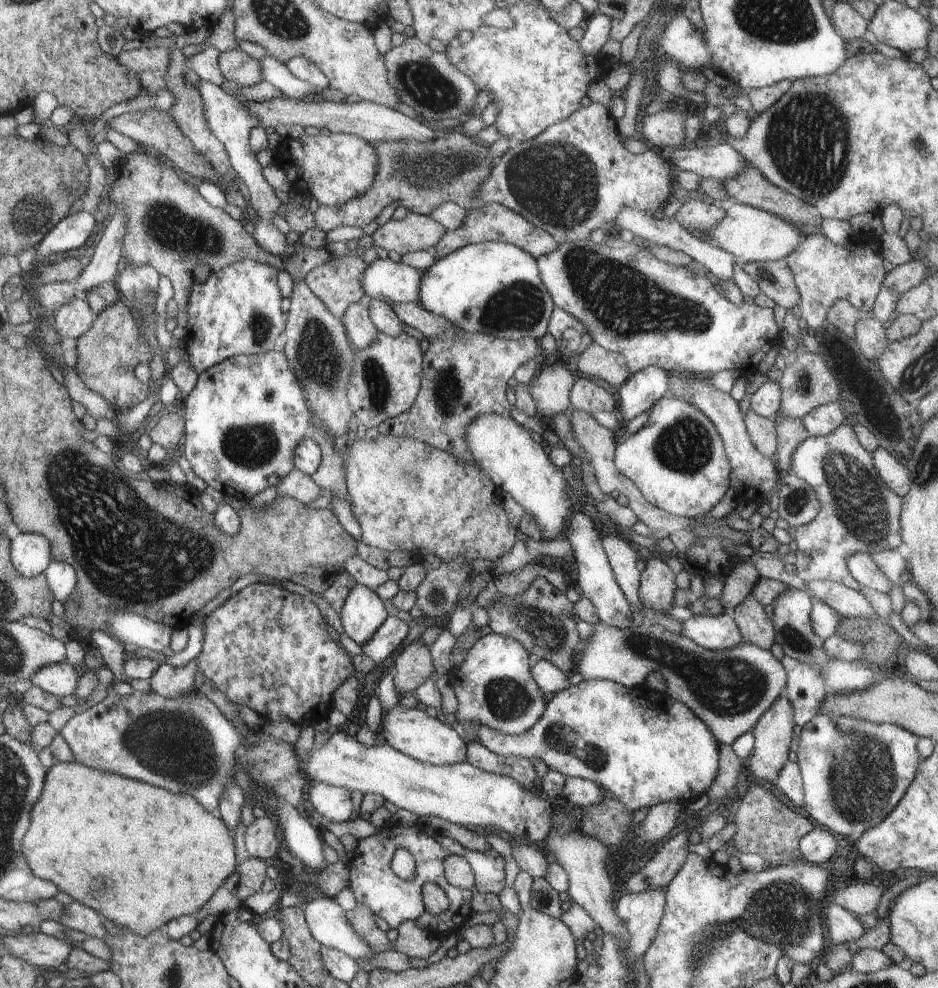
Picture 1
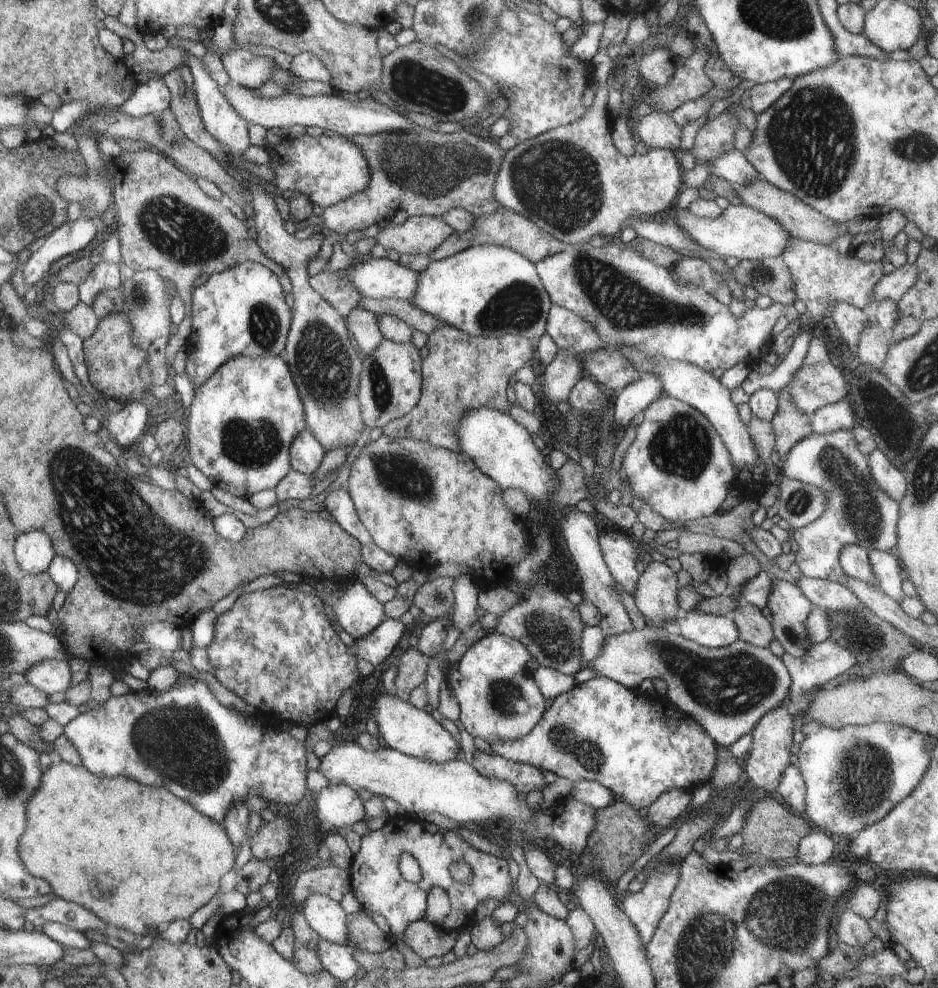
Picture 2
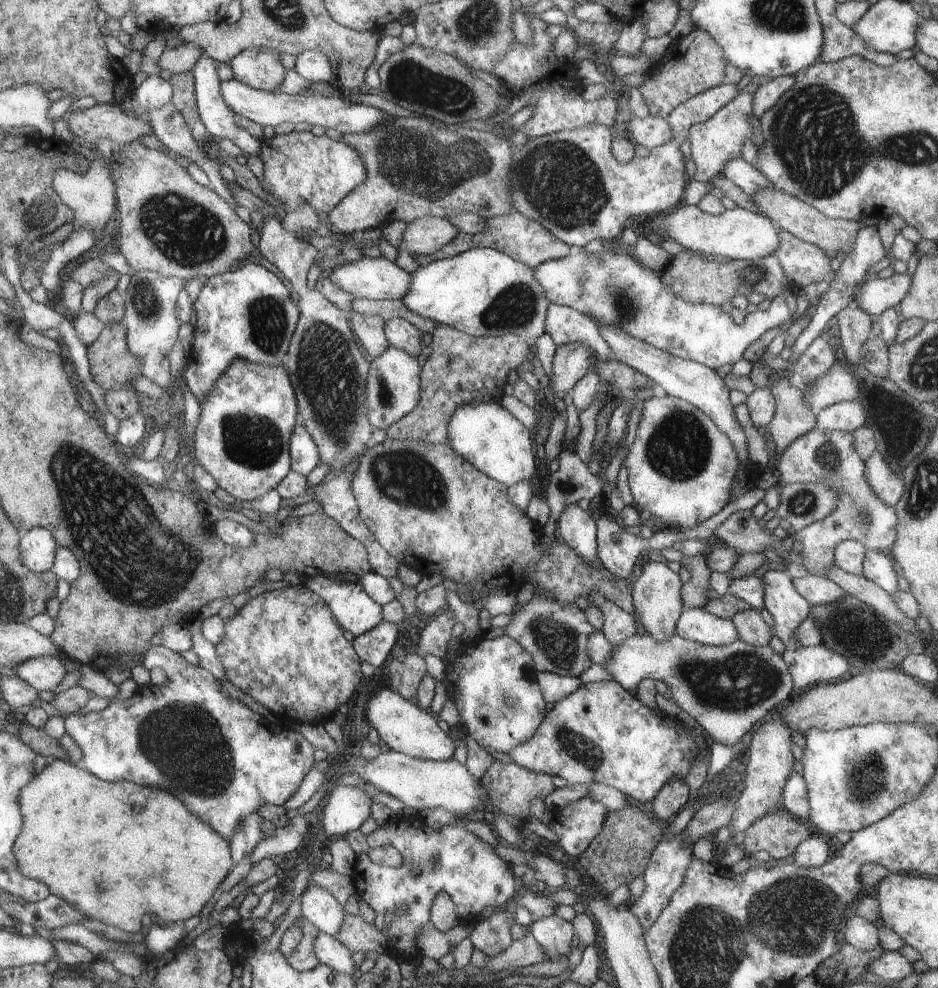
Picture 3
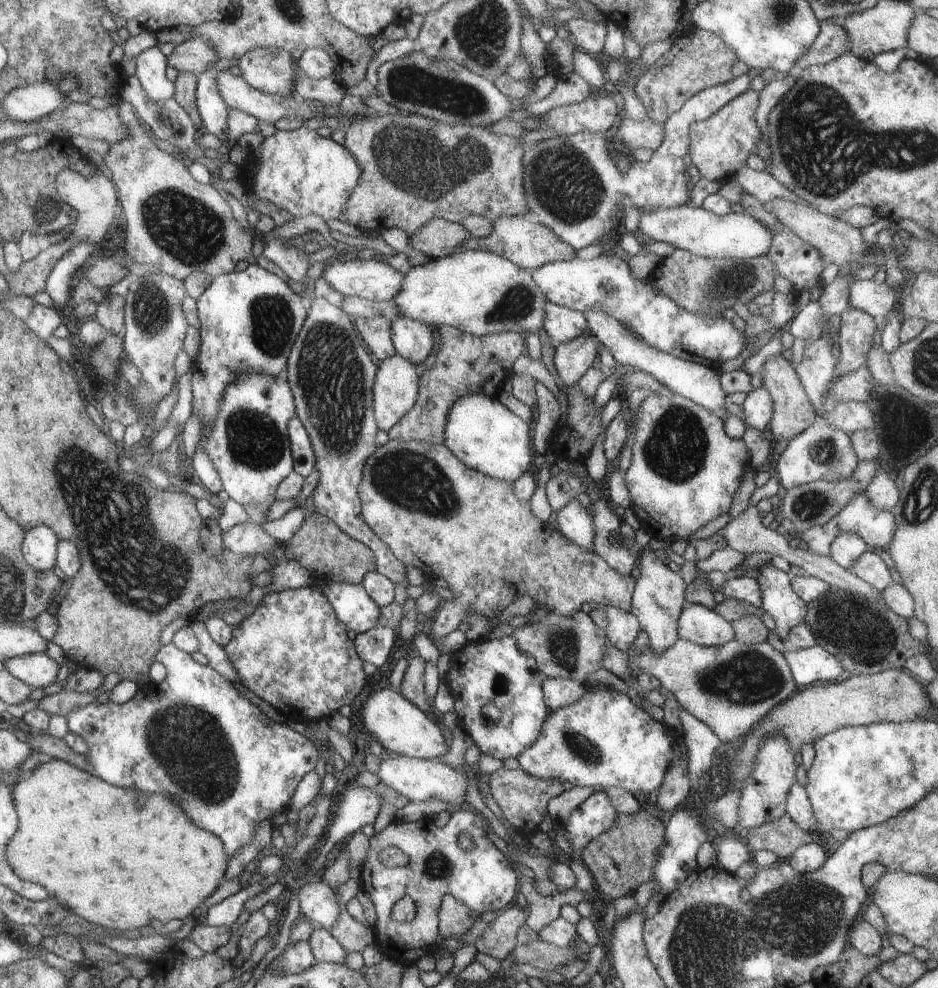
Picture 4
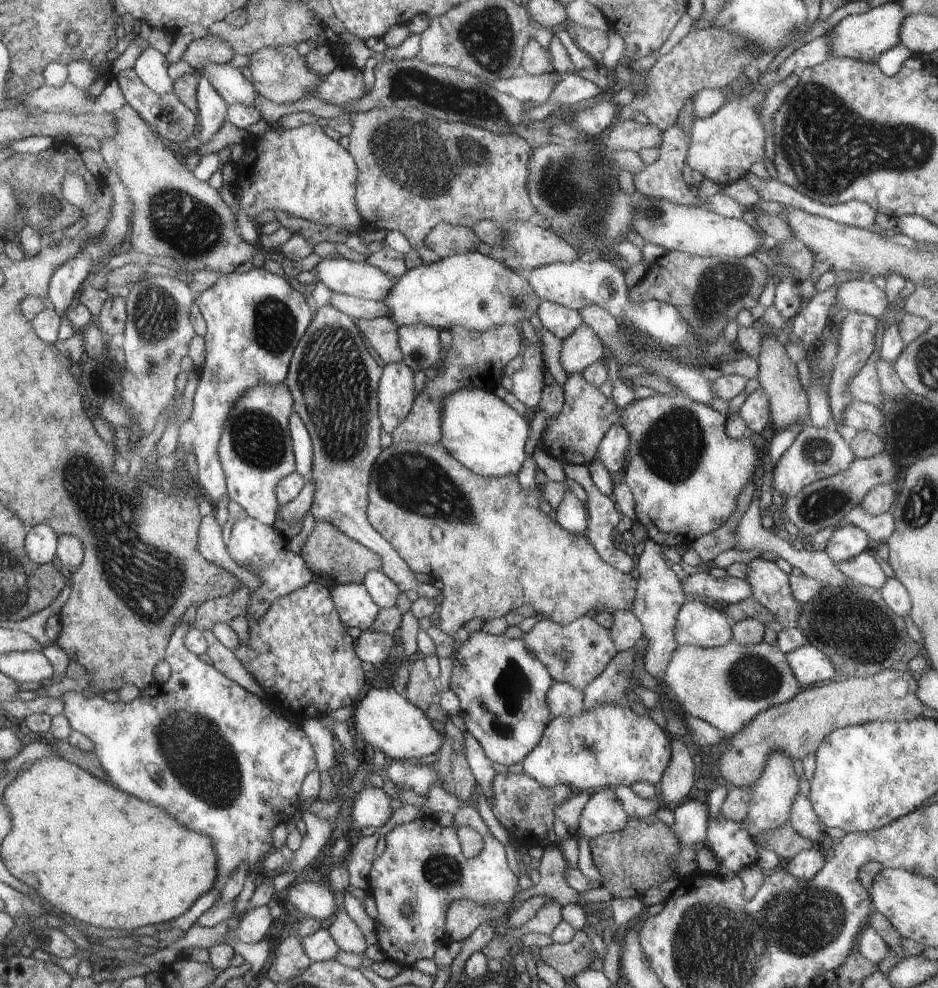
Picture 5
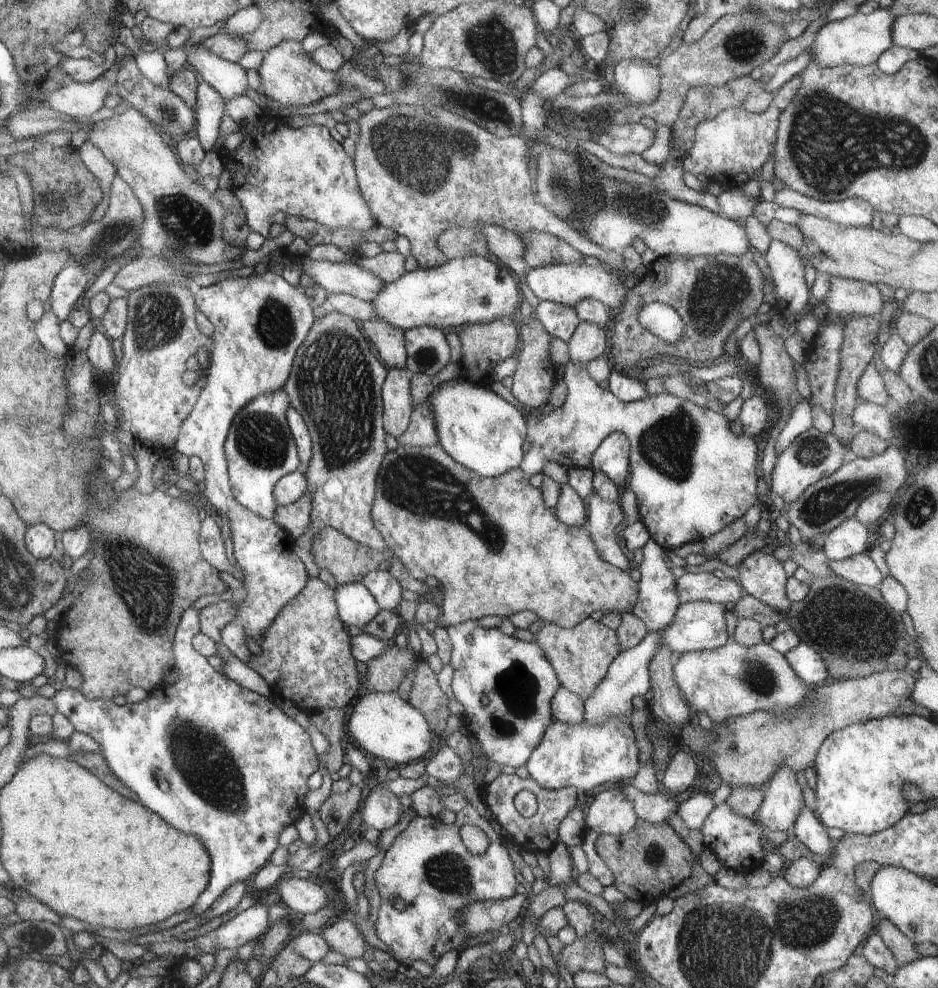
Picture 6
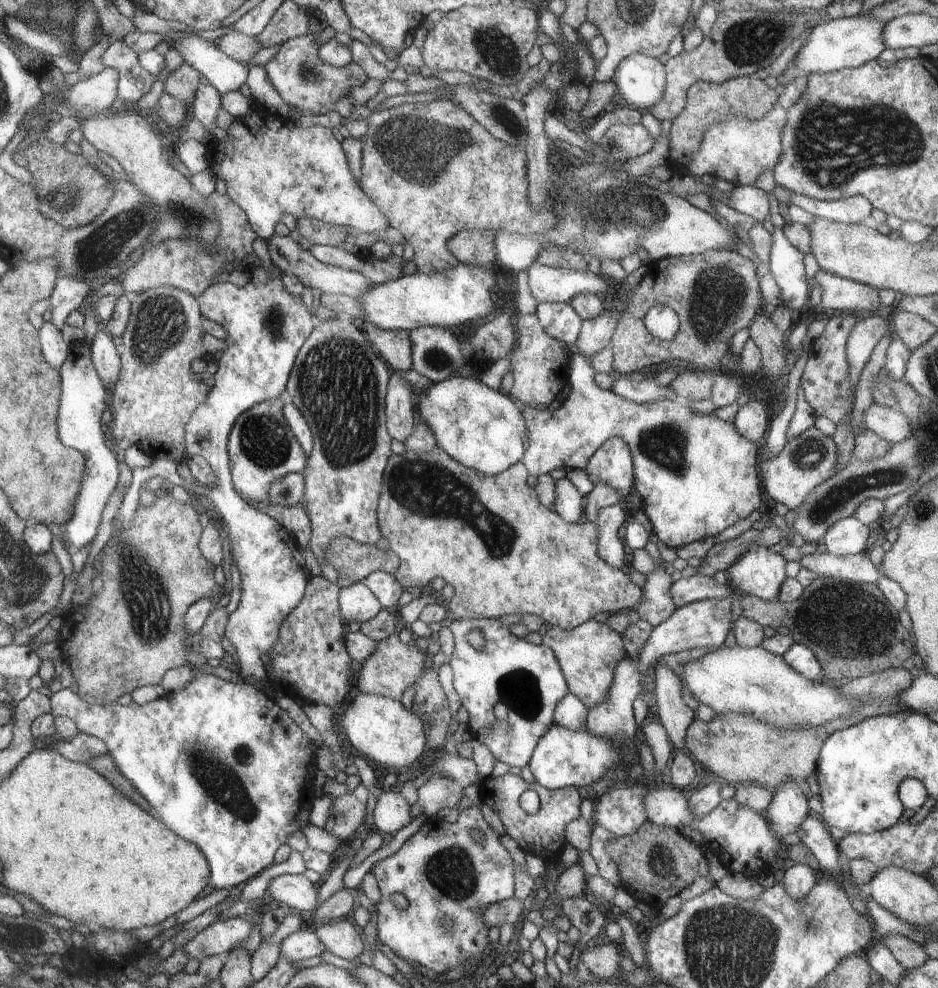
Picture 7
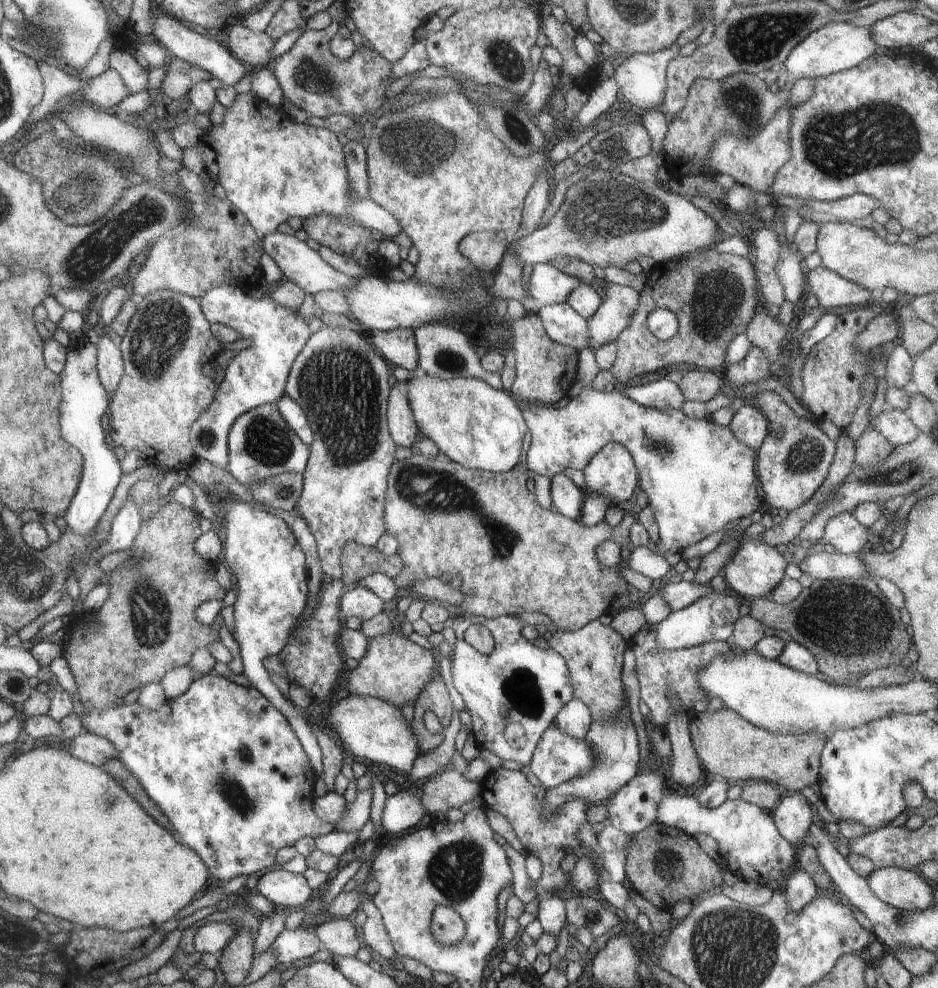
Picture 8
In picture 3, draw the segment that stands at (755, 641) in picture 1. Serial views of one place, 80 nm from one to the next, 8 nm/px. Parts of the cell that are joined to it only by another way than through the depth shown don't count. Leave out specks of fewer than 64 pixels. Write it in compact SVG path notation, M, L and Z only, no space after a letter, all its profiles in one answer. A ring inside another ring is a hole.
M748 607L746 610L736 613L731 621L736 627L739 639L748 644L765 647L768 645L768 640L772 638L772 632L766 626L766 622L762 620L758 609Z

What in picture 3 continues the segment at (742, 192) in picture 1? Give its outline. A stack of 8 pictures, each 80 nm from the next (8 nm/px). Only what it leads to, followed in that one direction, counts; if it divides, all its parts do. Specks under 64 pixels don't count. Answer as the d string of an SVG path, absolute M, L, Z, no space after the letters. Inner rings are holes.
M779 189L758 191L752 198L759 212L770 220L778 220L782 230L794 233L800 240L821 248L830 259L840 252L849 253L855 245L858 231L862 228L857 220L833 219L817 211L813 206L801 201L798 197L784 193Z

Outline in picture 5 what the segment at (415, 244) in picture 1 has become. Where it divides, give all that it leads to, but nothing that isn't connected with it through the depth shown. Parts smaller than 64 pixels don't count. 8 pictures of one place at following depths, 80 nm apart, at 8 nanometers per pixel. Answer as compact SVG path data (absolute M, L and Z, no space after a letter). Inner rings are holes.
M448 223L437 224L426 237L428 248L438 253L438 256L451 257L457 254L466 254L477 250L481 242L472 227L451 225Z

